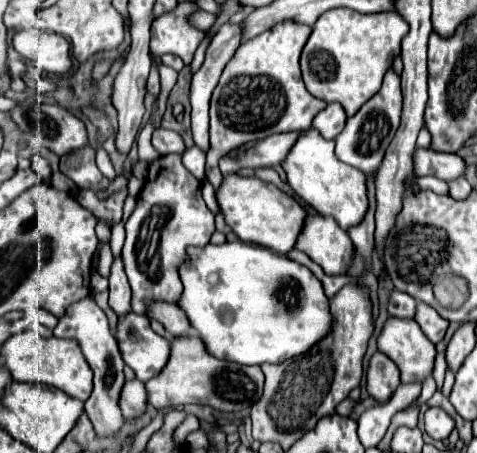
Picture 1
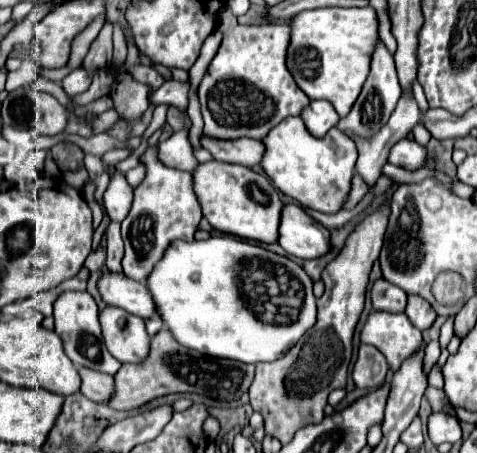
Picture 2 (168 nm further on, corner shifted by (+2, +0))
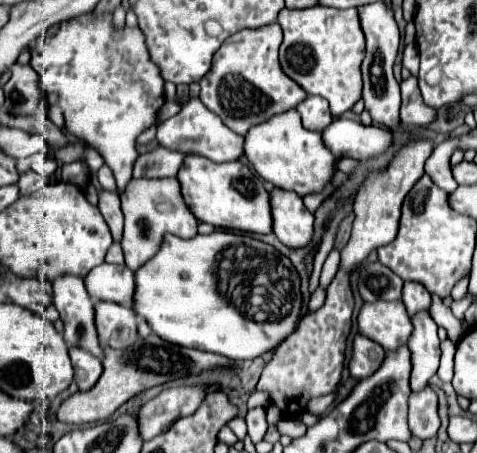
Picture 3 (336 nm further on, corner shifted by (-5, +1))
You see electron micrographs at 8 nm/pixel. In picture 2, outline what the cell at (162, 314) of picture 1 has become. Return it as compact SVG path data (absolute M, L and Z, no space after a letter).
M106 272L98 280L98 288L100 288L102 300L108 306L122 308L144 320L156 316L156 304L152 302L152 294L144 282L130 280L124 274Z

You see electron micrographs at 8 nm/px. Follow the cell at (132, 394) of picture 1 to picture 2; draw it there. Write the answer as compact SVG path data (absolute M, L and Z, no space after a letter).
M80 368L80 378L82 378L82 386L80 392L98 402L98 404L106 404L110 402L112 394L114 394L114 378L108 374L100 374L96 370L88 370L88 368Z

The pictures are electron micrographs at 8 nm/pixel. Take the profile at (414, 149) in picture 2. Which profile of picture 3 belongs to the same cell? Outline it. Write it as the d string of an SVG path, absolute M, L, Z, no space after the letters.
M337 117L333 123L321 131L323 145L339 157L365 159L387 151L391 145L389 129L375 125L361 125L359 121Z

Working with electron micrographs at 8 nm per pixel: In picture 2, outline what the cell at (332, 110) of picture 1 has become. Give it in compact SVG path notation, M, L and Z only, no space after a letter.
M324 100L310 102L310 106L304 108L300 116L302 116L306 128L310 130L310 134L316 138L322 138L340 120L336 110L332 110L332 104L324 102Z

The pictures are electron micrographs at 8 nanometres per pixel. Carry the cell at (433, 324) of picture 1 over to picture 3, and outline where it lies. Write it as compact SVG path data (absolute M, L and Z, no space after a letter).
M407 281L403 285L403 297L401 297L401 301L403 301L407 313L415 315L421 309L429 309L431 295L429 295L429 291L423 285L419 285L415 281Z

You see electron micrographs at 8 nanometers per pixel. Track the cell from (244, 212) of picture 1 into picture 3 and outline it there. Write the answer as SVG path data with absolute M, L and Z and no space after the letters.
M187 155L175 175L181 185L183 201L201 223L211 223L221 229L235 229L247 233L271 233L271 205L269 191L263 187L263 179L249 169L243 161L213 163L207 157Z

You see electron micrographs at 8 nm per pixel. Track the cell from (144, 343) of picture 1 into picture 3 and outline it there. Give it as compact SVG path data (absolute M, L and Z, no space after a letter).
M95 301L95 327L99 341L113 349L127 349L137 339L137 315L127 305Z

